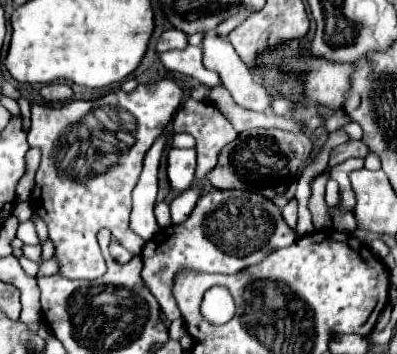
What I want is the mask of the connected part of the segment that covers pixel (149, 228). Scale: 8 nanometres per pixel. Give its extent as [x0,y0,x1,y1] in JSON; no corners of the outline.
[130,134,166,240]

